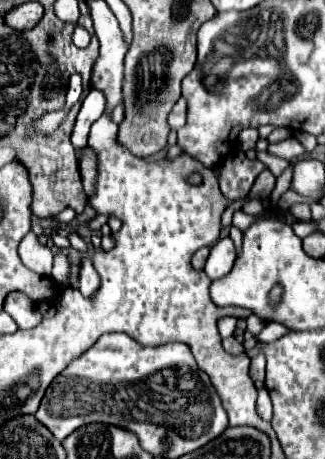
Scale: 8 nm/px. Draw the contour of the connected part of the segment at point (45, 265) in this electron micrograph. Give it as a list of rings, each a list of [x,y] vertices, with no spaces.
[[[27,233],[19,245],[21,261],[40,276],[48,276],[53,267],[54,255],[45,245],[39,245],[33,233]]]

